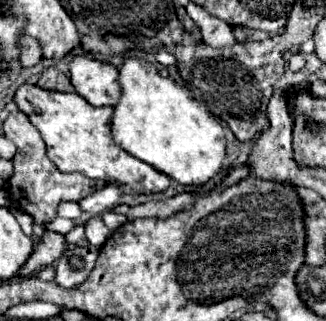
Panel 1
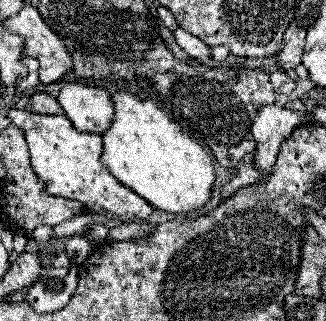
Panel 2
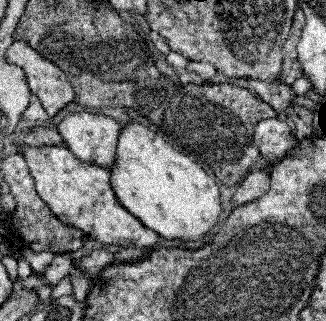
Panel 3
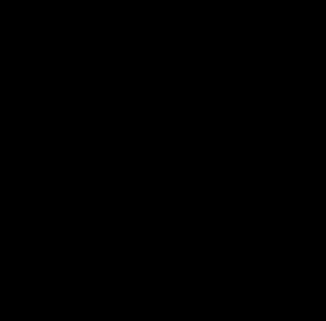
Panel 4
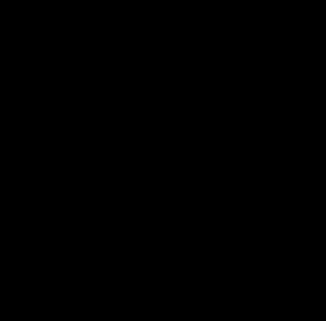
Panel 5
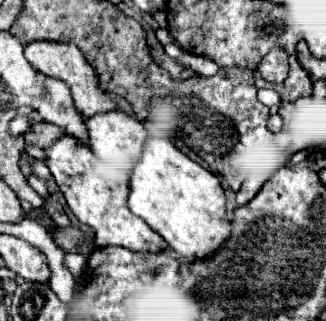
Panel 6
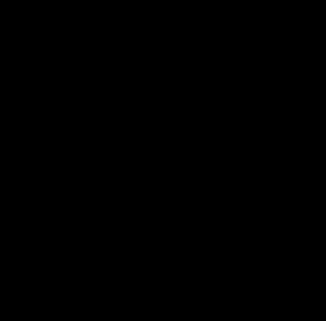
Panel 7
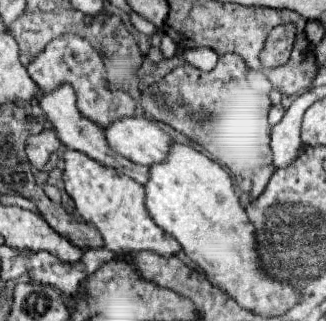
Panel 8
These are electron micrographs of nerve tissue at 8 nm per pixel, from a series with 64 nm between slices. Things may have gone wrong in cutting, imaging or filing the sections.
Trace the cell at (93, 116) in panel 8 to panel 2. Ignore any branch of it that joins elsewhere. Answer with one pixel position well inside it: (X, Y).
(42, 44)

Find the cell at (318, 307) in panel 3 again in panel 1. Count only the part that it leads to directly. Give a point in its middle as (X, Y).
(318, 214)

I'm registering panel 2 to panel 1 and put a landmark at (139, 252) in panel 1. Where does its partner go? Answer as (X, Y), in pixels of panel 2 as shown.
(121, 273)

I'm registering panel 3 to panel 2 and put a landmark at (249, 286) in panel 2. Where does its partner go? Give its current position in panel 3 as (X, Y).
(257, 302)

